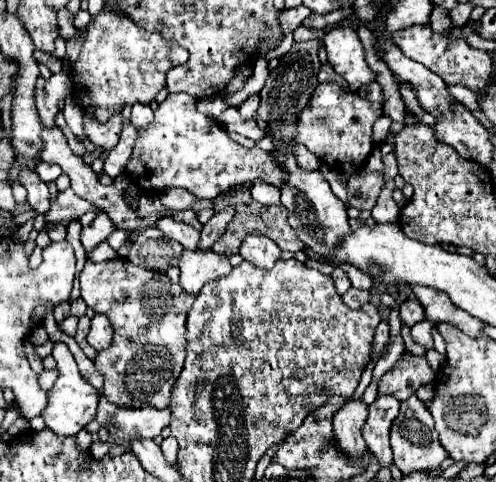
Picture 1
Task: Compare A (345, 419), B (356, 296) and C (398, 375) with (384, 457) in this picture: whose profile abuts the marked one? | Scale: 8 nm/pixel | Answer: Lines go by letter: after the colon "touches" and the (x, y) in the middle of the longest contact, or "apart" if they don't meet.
A: touches (363, 426)
B: apart
C: touches (392, 395)

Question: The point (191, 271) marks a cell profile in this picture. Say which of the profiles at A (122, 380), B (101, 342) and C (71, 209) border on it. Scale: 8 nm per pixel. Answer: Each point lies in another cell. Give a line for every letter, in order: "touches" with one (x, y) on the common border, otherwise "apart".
A: touches (185, 291)
B: apart
C: apart

